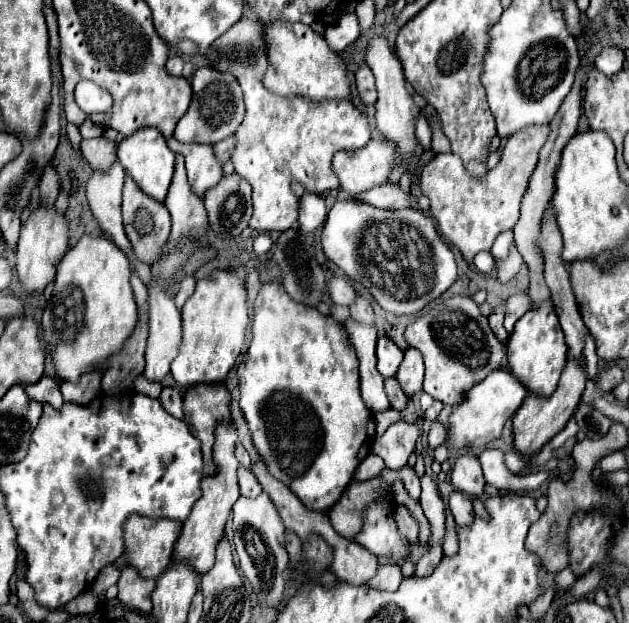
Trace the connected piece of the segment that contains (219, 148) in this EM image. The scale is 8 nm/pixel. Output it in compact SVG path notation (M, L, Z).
M226 137L226 139L222 139L222 141L216 143L212 149L214 149L216 159L218 159L220 163L226 163L226 161L230 159L230 155L232 155L232 149L234 149L234 137Z

